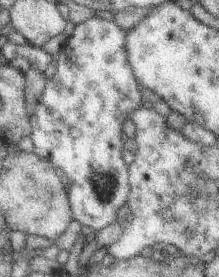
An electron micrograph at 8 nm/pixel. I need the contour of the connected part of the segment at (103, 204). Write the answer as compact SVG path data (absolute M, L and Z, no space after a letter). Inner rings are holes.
M96 16L76 24L61 50L54 56L53 62L56 65L53 76L45 79L36 104L28 107L29 113L32 114L28 118L32 153L47 159L51 166L61 169L68 180L71 180L66 188L71 218L77 220L80 225L89 226L93 231L119 221L117 210L126 201L129 192L126 175L128 165L121 158L121 124L127 120L131 111L141 106L141 88L127 64L125 35L126 31L113 21Z

